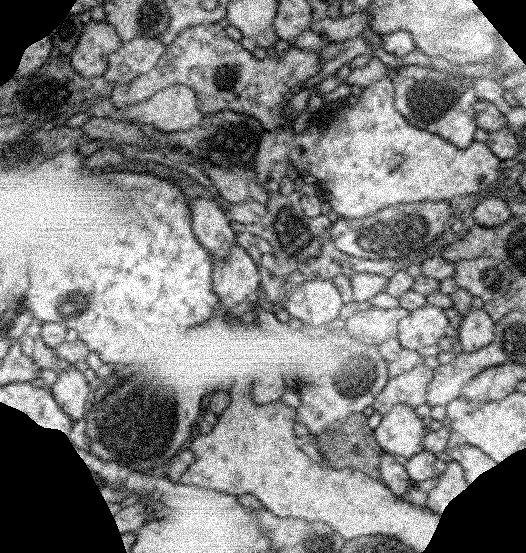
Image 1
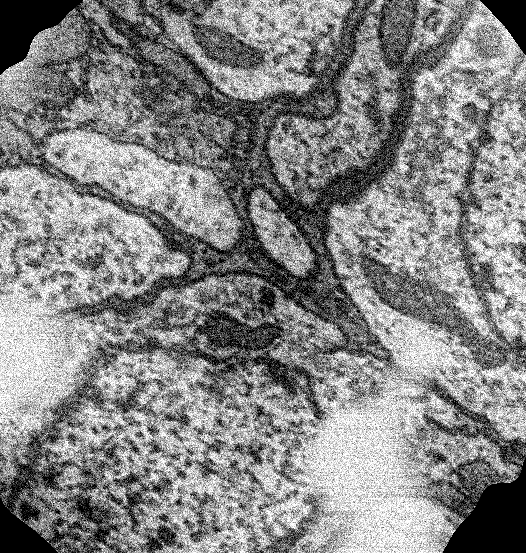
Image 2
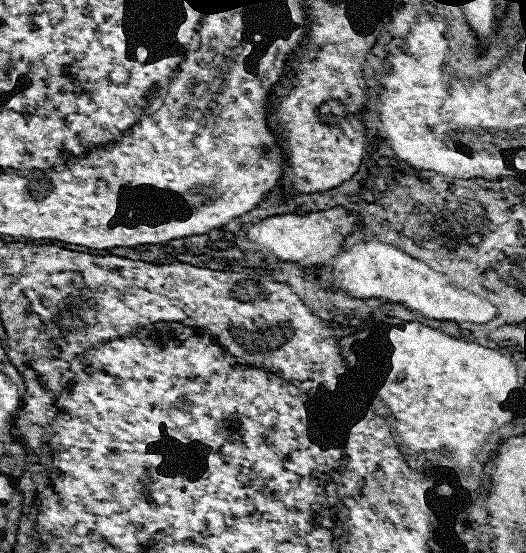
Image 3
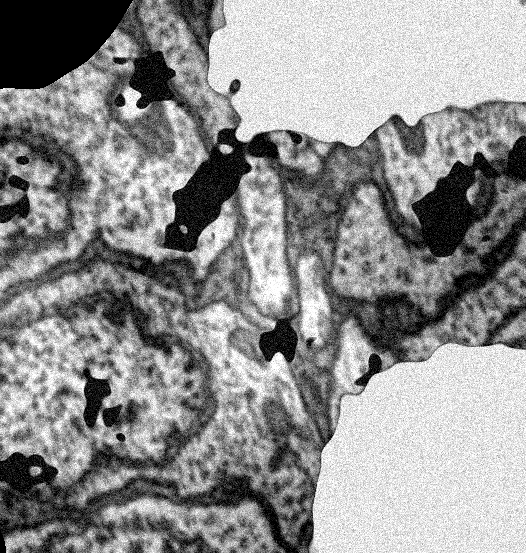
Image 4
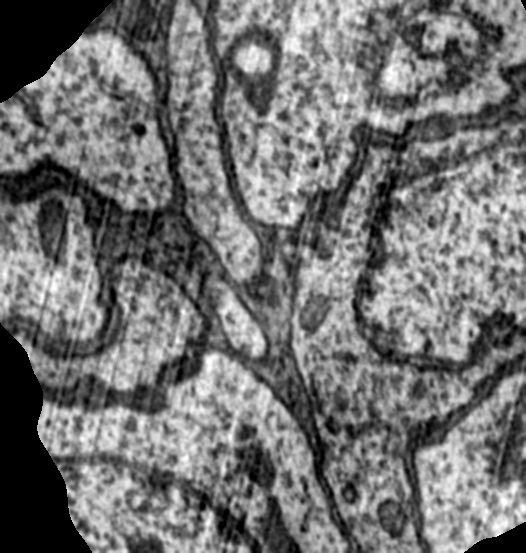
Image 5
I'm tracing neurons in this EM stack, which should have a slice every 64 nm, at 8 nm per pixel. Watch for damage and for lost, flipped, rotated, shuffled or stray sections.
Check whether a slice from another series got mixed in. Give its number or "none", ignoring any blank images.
1

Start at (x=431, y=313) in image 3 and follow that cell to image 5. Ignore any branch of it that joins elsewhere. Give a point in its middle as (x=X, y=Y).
(x=211, y=208)

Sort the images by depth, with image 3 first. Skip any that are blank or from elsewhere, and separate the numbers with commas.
3, 2, 5, 4

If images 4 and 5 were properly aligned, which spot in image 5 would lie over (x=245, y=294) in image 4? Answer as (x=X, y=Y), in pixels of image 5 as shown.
(x=288, y=280)

